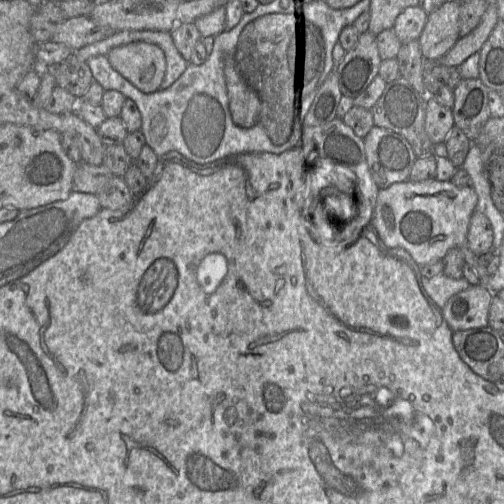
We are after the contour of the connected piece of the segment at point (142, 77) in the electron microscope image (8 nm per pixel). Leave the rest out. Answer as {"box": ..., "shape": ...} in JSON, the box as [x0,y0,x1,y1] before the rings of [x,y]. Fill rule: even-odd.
{"box":[107,42,167,94],"shape":[[[132,42],[112,48],[107,56],[112,68],[141,92],[150,94],[159,90],[167,63],[157,45]]]}

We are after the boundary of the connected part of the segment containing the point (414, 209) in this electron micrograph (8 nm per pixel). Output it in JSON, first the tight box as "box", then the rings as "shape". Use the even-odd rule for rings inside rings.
{"box":[370,180,489,279],"shape":[[[406,180],[379,190],[370,225],[387,247],[404,249],[418,265],[442,261],[450,249],[459,248],[465,263],[473,266],[481,279],[486,279],[489,276],[486,266],[481,265],[477,255],[467,247],[467,232],[476,204],[477,194],[471,186],[456,186],[450,180]]]}

